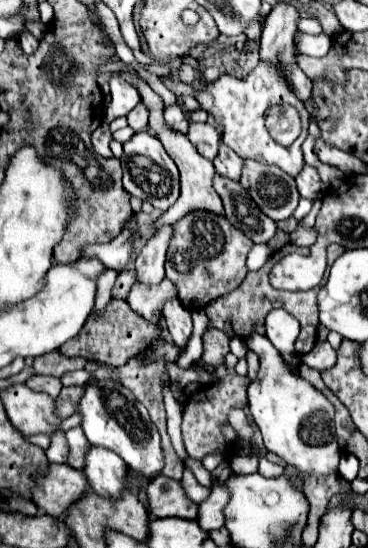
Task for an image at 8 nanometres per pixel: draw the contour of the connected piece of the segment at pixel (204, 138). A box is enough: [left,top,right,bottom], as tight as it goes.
[188,123,220,161]

